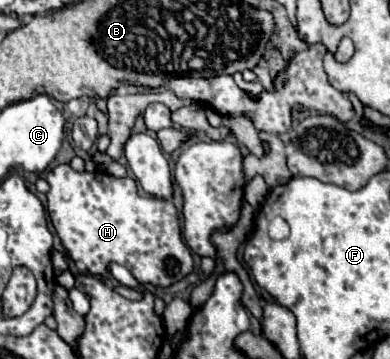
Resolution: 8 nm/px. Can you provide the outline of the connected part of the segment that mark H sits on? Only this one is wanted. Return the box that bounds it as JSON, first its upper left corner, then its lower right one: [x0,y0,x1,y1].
[46,165,194,287]

